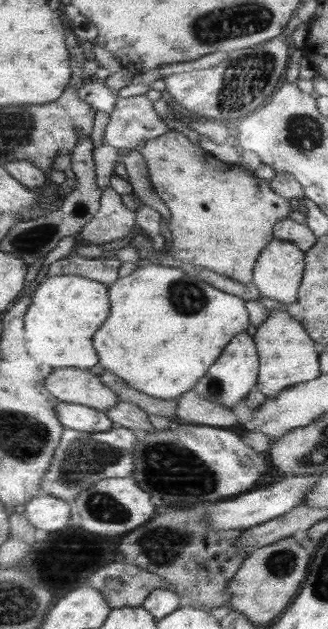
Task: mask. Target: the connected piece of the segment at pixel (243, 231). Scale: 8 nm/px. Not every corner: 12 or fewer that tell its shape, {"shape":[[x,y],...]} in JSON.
{"shape":[[182,132],[146,141],[168,252],[253,282],[279,220],[270,182]]}

